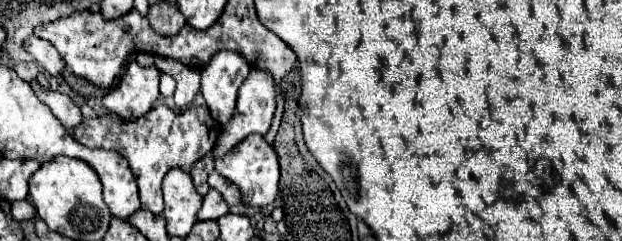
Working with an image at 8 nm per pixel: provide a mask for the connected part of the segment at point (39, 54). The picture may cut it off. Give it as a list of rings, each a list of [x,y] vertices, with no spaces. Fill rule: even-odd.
[[[32,35],[24,41],[24,49],[38,61],[38,65],[48,71],[50,75],[60,75],[60,71],[64,69],[64,61],[60,59],[58,51],[44,39]]]

